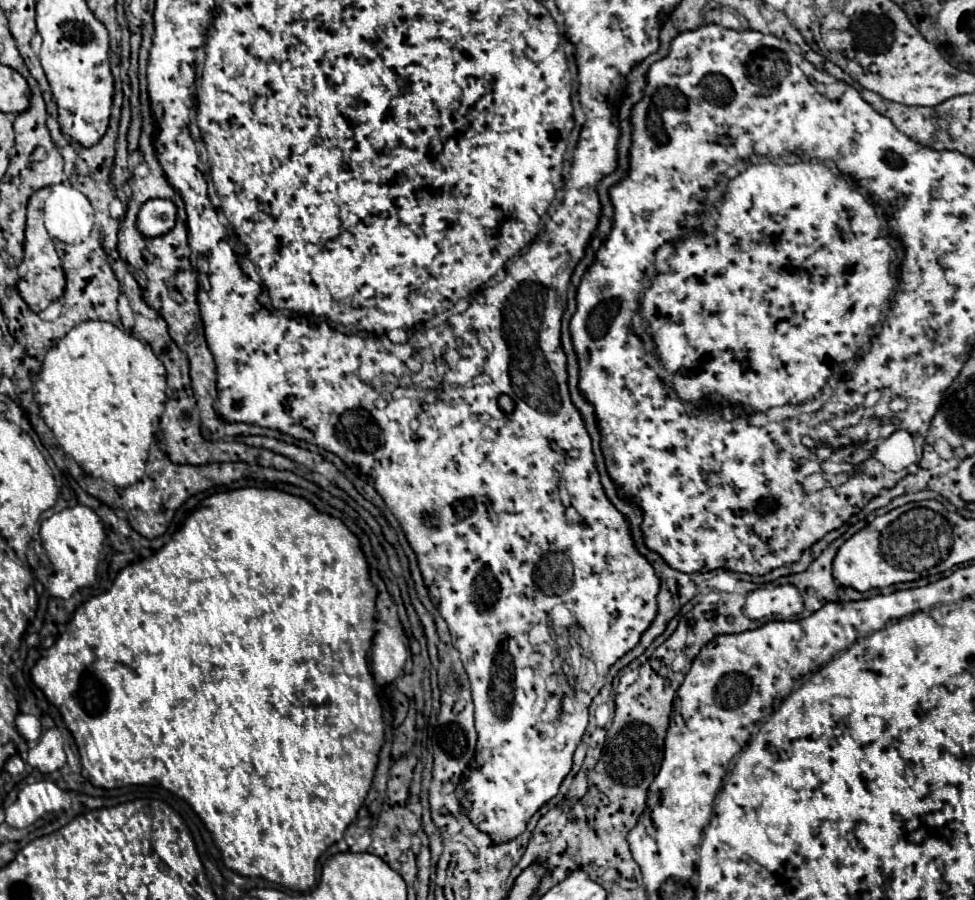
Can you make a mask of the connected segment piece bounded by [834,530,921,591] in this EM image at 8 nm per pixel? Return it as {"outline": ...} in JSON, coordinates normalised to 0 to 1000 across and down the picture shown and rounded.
{"outline":[[[882,589],[859,610],[857,621],[855,621],[855,641],[866,652],[874,652],[878,657],[892,657],[892,654],[907,654],[919,648],[937,646],[944,642],[945,638],[927,632],[917,632],[903,617],[903,592],[885,593]]]}

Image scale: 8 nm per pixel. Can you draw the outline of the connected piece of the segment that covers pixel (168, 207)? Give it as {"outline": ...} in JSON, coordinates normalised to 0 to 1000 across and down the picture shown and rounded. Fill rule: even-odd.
{"outline":[[[154,221],[146,228],[139,252],[152,266],[168,261],[181,248],[181,230],[172,221]]]}

